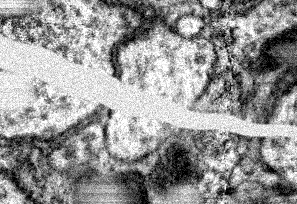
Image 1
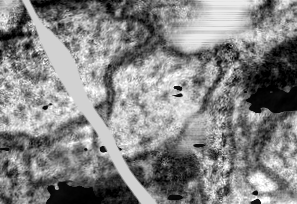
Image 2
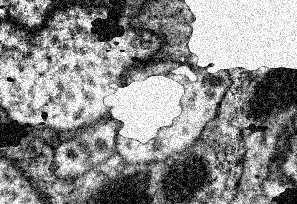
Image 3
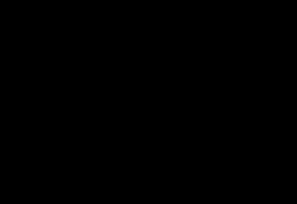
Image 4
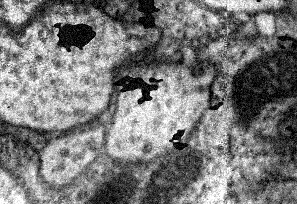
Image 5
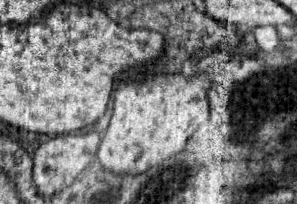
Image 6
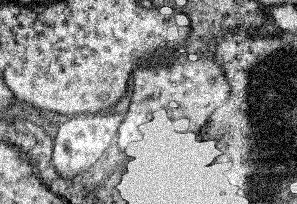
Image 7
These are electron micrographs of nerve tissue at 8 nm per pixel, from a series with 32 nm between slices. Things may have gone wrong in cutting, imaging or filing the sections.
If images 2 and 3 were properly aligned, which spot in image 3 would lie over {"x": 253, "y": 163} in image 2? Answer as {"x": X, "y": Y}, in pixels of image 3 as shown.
{"x": 267, "y": 170}

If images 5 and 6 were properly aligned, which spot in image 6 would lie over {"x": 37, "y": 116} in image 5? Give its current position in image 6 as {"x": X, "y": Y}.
{"x": 33, "y": 116}

